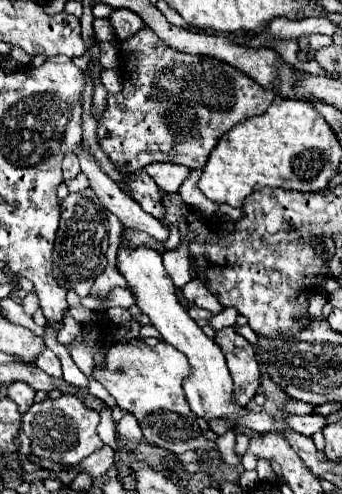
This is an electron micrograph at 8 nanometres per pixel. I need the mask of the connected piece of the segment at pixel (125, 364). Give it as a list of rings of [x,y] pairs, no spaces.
[[[122,341],[106,351],[104,367],[96,367],[92,371],[92,377],[106,387],[106,391],[116,399],[118,407],[138,419],[144,439],[148,443],[178,455],[198,447],[216,447],[214,441],[202,437],[196,417],[186,403],[186,397],[182,393],[182,381],[186,373],[190,373],[186,355],[182,355],[172,345],[160,341],[158,345],[148,347],[146,343],[134,345]]]

